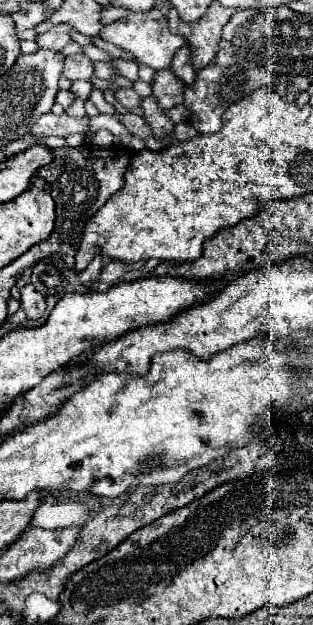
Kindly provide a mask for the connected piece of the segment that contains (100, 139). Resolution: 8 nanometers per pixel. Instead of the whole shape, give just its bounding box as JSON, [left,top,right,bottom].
[90,130,114,148]

